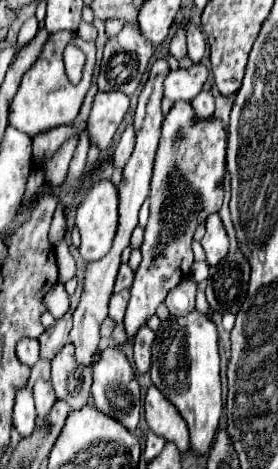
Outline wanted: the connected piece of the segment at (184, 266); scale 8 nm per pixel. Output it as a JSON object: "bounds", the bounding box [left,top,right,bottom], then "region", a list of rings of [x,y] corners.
{"bounds":[125,102,227,342],"region":[[[177,102],[163,120],[149,194],[151,214],[141,244],[143,260],[135,270],[131,298],[125,314],[125,332],[129,342],[135,338],[137,330],[155,314],[167,292],[191,272],[195,262],[191,252],[193,232],[199,224],[205,224],[211,212],[219,212],[223,204],[225,144],[227,132],[223,122],[219,118],[199,120],[189,102]]]}

